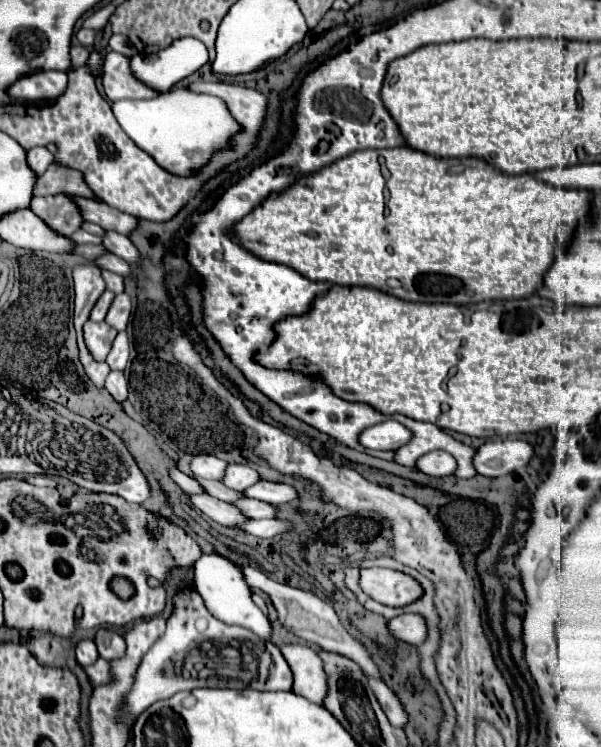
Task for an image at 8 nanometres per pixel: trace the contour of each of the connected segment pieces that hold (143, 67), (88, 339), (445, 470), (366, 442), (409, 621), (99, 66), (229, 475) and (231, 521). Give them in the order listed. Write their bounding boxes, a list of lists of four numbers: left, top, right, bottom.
[[130,38,208,92],[84,322,116,360],[416,452,456,476],[358,420,410,450],[386,614,426,646],[84,50,105,78],[220,464,260,492],[184,492,246,526]]

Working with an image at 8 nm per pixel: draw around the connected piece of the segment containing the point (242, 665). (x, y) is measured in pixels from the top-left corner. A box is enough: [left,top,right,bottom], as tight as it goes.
[122,586,292,730]

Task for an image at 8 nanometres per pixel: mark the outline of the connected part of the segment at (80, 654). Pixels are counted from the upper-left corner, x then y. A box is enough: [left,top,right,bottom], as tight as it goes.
[76,640,98,666]

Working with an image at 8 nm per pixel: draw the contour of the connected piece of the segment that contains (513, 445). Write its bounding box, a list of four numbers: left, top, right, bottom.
[472,440,534,478]

